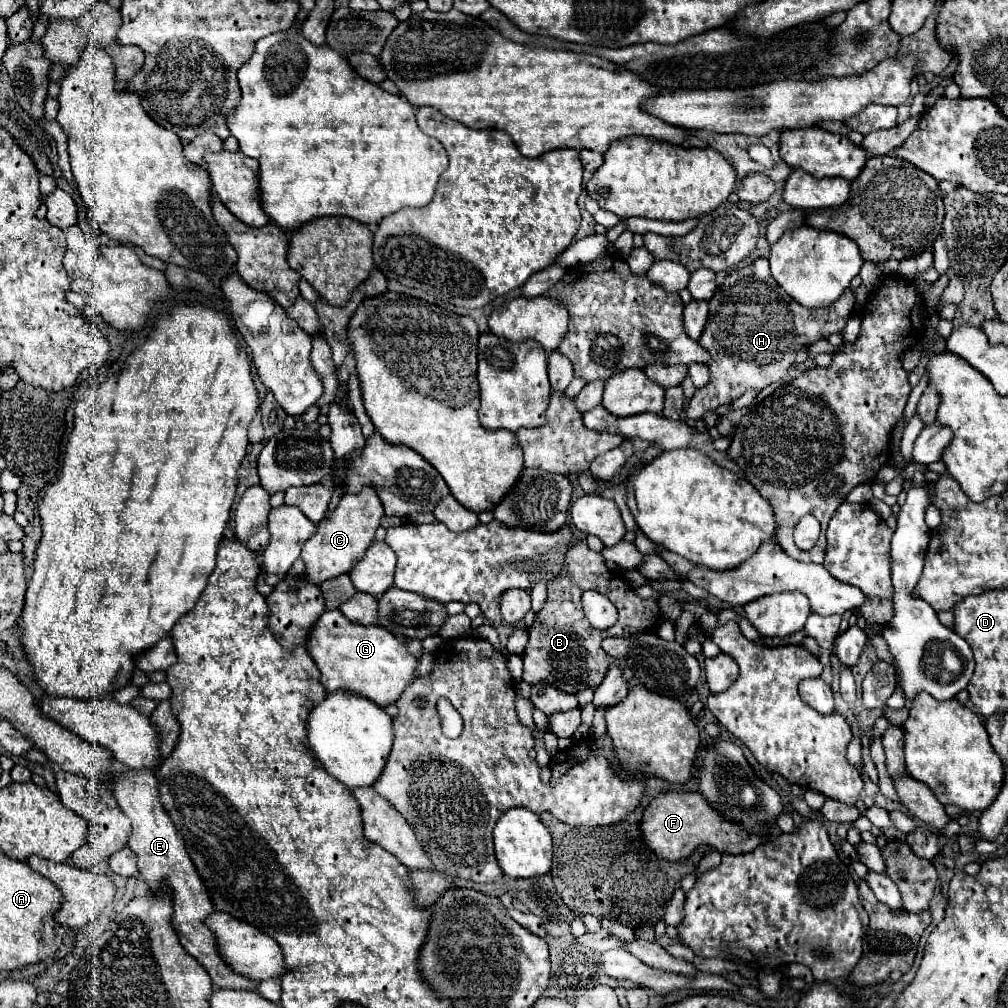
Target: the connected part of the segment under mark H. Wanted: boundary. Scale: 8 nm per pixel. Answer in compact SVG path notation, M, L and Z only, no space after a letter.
M757 258L753 264L733 270L709 300L709 320L699 342L711 354L711 382L695 392L685 408L687 416L701 420L707 410L731 404L745 390L763 390L779 382L805 344L843 332L853 302L853 292L847 288L839 300L827 308L803 308L773 280L767 258Z

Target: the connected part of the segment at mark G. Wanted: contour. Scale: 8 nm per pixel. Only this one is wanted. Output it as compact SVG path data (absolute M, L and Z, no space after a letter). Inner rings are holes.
M327 610L309 634L309 654L319 666L321 684L327 692L345 690L385 708L395 704L403 690L417 678L419 658L409 654L405 642L381 626L349 622L339 610Z

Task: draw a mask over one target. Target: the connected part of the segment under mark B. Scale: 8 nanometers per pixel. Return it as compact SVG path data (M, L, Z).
M585 540L575 542L573 548L569 548L565 560L569 560L571 576L565 576L565 580L553 580L553 584L547 586L547 602L535 616L535 624L529 630L523 682L531 686L537 682L547 682L555 688L561 688L563 692L577 694L583 688L597 688L607 668L613 664L611 656L601 648L601 640L607 638L609 630L597 630L585 618L581 608L583 590L597 590L611 598L619 610L619 620L613 628L645 628L657 634L661 610L659 598L639 598L623 576L607 570L603 556L589 550Z

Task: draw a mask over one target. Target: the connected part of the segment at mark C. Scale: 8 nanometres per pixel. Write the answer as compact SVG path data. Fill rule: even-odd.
M365 488L365 492L359 494L345 494L339 506L333 510L331 518L325 518L317 526L317 536L313 536L313 540L309 540L301 552L301 560L305 562L303 580L319 586L325 580L349 574L361 560L369 544L375 540L375 530L379 528L381 518L383 518L381 500L377 500L373 488Z

